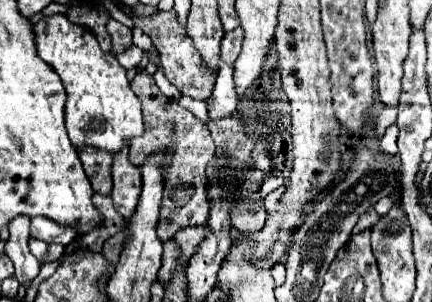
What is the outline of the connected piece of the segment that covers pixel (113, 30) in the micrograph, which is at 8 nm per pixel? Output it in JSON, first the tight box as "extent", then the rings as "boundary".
{"extent":[106,19,132,55],"boundary":[[[110,19],[106,23],[106,29],[108,29],[110,37],[112,37],[112,45],[114,45],[112,53],[114,55],[120,53],[120,51],[124,51],[124,49],[128,49],[132,45],[132,31],[128,27],[124,27],[122,23],[118,23],[116,19]]]}

